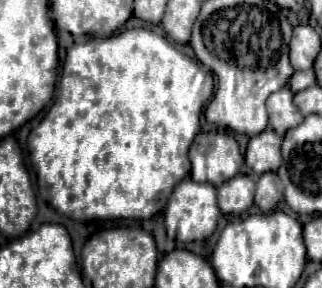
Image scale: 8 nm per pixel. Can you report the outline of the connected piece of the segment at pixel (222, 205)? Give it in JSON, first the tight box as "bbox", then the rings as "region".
{"bbox":[218,174,254,214],"region":[[[236,174],[218,186],[218,208],[224,214],[240,214],[248,210],[254,202],[254,180],[246,174]]]}

